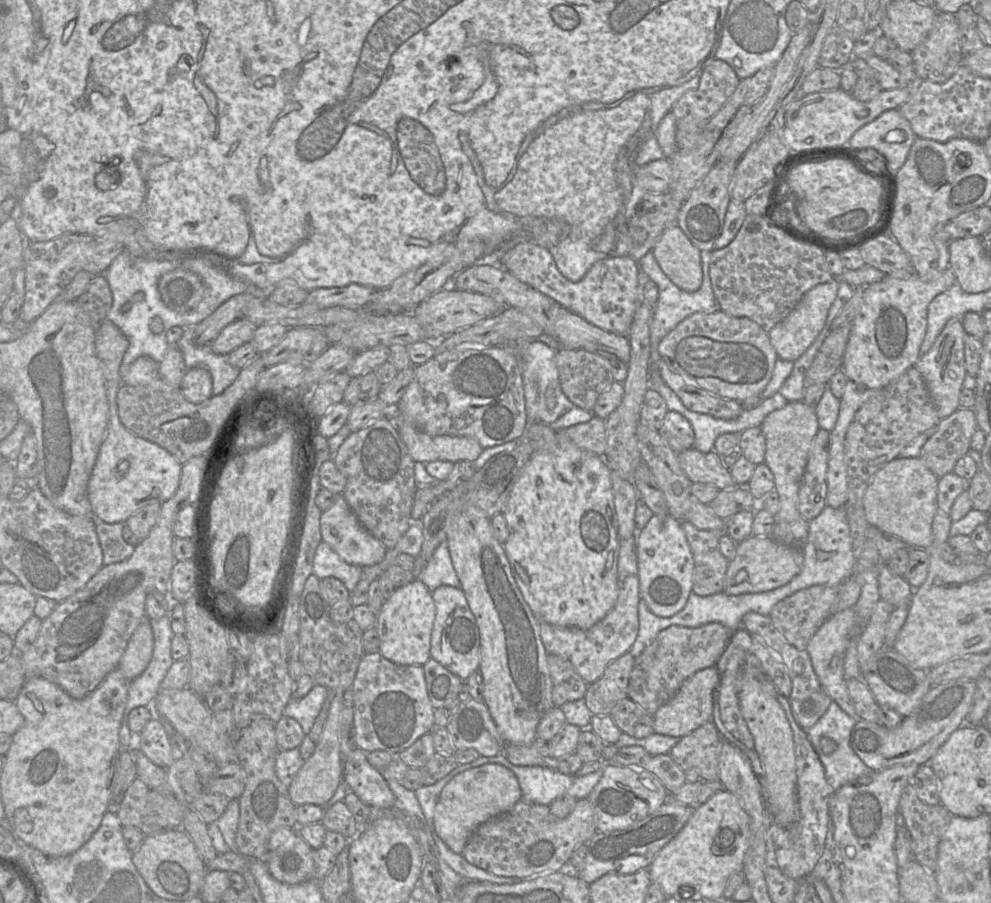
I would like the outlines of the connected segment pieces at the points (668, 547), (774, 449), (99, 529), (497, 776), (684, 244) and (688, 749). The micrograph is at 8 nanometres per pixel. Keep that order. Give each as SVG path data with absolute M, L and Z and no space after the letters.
M670 514L653 515L641 531L636 531L639 593L650 611L671 617L686 604L693 587L694 559L681 521Z
M802 401L788 402L784 407L768 414L760 428L766 442L764 464L773 473L775 491L779 495L780 508L776 514L776 522L793 522L801 517L798 510L798 493L810 448L820 429L815 408Z
M95 518L96 532L103 551L103 565L122 562L134 553L135 546L123 539L125 522L106 523Z
M487 763L457 774L441 790L434 810L434 827L441 840L461 854L474 831L484 822L512 809L522 799L518 779L505 766Z
M676 224L665 229L652 250L663 273L681 290L696 292L702 284L701 251Z
M708 721L680 738L668 754L683 771L697 769L700 780L719 780L718 762L722 739L715 724Z

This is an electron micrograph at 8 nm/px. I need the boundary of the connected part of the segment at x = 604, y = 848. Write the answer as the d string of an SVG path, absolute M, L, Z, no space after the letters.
M667 799L659 809L627 828L611 832L596 832L586 843L587 854L578 877L591 884L607 873L632 874L647 869L658 852L684 827L696 805L685 805Z

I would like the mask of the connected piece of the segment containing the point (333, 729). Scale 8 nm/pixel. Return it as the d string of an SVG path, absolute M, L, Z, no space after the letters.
M331 692L331 705L320 739L313 754L306 760L288 787L288 795L295 806L313 804L323 806L334 795L342 781L340 753L340 713L344 692Z

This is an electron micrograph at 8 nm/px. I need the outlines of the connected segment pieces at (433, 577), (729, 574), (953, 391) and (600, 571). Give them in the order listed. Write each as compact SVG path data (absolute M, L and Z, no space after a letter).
M446 540L442 541L435 549L426 566L416 579L421 580L431 592L441 585L461 588L461 583L454 570Z
M751 535L736 545L736 555L728 563L723 592L738 595L781 587L799 574L803 560L803 549L778 543L770 536Z
M951 318L935 340L931 349L920 356L915 368L921 373L940 419L949 417L959 408L959 395L967 375L964 346L966 332L961 318Z
M531 423L525 432L525 435L521 438L530 440L530 443L533 444L534 452L512 486L502 511L508 528L508 538L503 544L504 552L509 560L511 571L518 588L538 620L556 626L588 629L606 616L606 614L614 607L618 597L617 566L620 539L616 530L616 515L610 480L611 469L603 456L597 456L591 452L578 448L566 439L565 436L560 435L560 432L554 431L544 423Z

